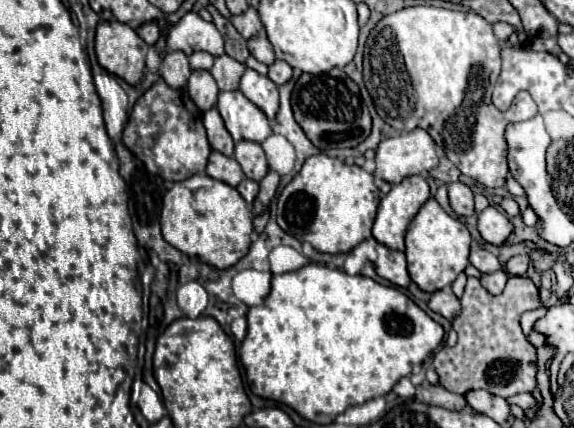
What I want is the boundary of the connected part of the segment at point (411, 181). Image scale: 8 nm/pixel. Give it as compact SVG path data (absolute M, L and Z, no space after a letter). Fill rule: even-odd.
M407 176L399 184L393 184L391 192L379 202L377 218L373 224L373 238L391 250L405 250L405 230L419 208L429 200L429 196L429 184L423 176Z

